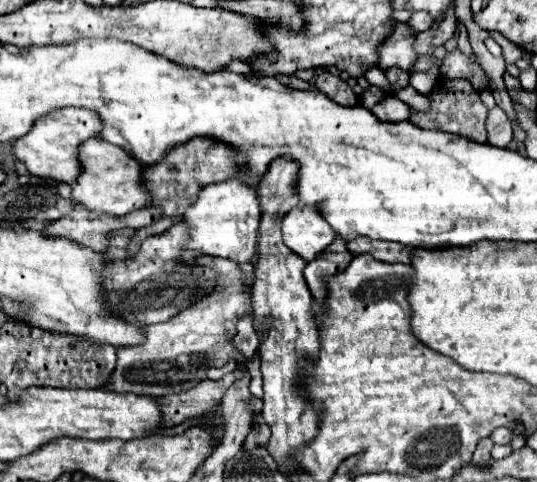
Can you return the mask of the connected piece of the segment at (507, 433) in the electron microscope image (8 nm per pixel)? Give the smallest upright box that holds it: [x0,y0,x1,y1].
[490,427,512,444]

